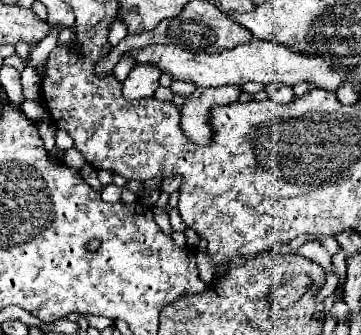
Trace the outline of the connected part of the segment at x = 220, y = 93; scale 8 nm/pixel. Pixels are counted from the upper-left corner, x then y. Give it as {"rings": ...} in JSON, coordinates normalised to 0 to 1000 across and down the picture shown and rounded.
{"rings":[[[620,254],[620,260],[548,260],[504,313],[504,385],[510,397],[565,433],[582,427],[587,379],[576,373],[587,313],[632,313],[659,301],[670,260]]]}

